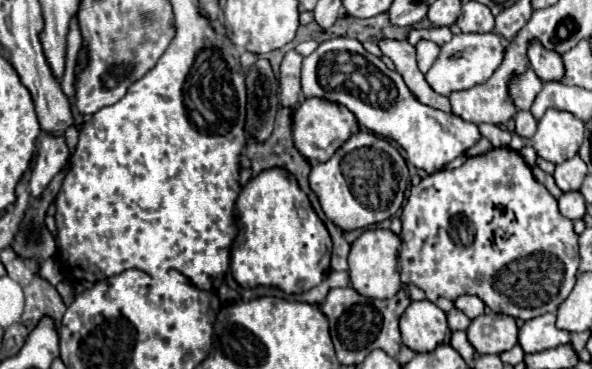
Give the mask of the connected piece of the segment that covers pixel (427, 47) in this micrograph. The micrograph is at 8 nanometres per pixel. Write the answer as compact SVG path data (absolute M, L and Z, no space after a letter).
M420 40L416 44L416 62L422 74L426 74L432 66L432 60L436 60L436 52L440 52L440 48L430 40Z

